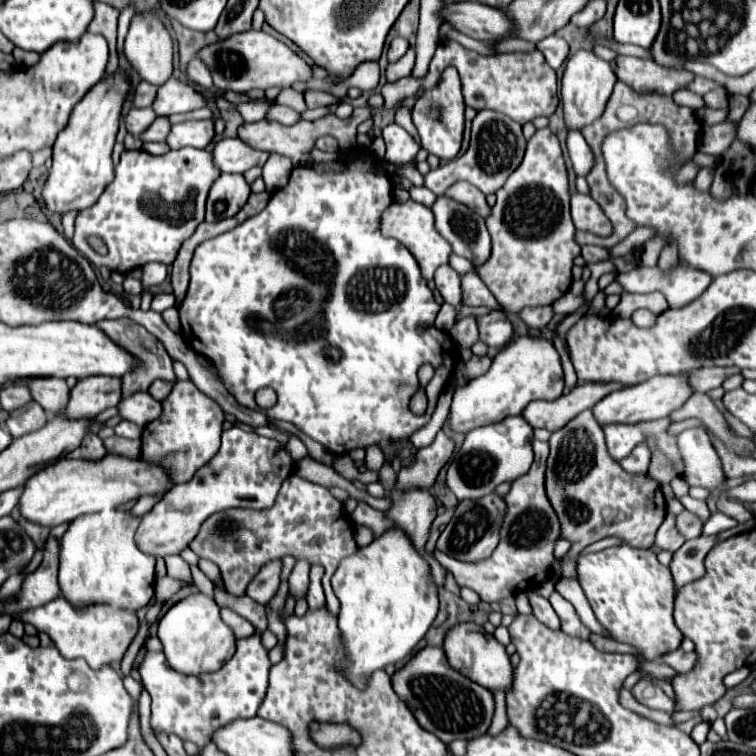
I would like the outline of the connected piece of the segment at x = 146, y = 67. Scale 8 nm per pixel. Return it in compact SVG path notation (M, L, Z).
M140 14L134 16L130 22L130 30L124 42L124 56L132 70L138 72L138 76L154 86L162 86L172 76L172 38L168 30L162 26L158 16L154 14Z

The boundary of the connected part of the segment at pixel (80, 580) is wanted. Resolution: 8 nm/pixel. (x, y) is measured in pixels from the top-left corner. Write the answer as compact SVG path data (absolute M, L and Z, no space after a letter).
M116 508L114 514L98 516L98 514L84 514L70 522L64 536L60 536L60 568L58 568L58 580L62 596L68 598L74 606L88 606L88 604L110 604L112 608L120 610L140 610L148 606L148 602L154 596L154 558L144 554L134 540L136 528L140 524L140 516L132 516L130 510Z

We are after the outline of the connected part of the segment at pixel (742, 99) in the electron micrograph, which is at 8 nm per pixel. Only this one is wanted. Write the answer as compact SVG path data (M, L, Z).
M730 96L730 112L728 112L726 120L738 122L744 116L744 112L748 110L748 106L750 106L750 100L746 96Z

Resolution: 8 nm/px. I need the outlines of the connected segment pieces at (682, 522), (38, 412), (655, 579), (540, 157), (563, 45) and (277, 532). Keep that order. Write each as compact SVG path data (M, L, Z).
M684 510L684 512L680 512L680 514L676 516L676 520L678 520L678 522L676 522L678 532L680 532L686 540L698 538L698 536L702 534L702 520L700 520L696 514Z
M28 402L24 408L12 412L6 418L6 426L12 432L12 438L20 438L24 434L40 430L48 422L48 414L36 402Z
M618 544L578 558L578 582L598 618L598 622L618 642L632 644L646 660L654 660L680 646L682 634L674 624L674 586L668 566L656 560L652 550Z
M536 130L528 140L522 164L496 192L496 204L486 220L492 236L490 258L476 274L492 290L504 312L520 314L524 308L550 306L564 296L572 282L572 264L580 256L570 218L568 174L558 138L548 130Z
M548 36L548 38L540 40L540 42L536 44L536 48L542 50L542 54L546 56L548 66L554 68L554 70L558 70L560 64L562 64L562 62L566 60L566 56L568 56L568 42L562 40L562 38L558 38L558 36Z
M290 474L280 488L276 504L270 510L264 510L264 512L262 510L224 510L220 514L212 514L212 518L208 518L200 528L200 534L190 542L190 550L200 558L212 560L220 568L224 586L230 594L244 594L248 582L260 572L262 566L266 566L272 560L294 556L296 560L306 560L310 566L320 564L324 566L322 588L326 594L326 608L330 614L338 614L338 598L332 594L330 578L338 568L340 560L346 556L352 556L358 550L358 546L354 542L354 524L346 516L342 502L336 500L328 488L314 484L310 480L304 480L298 474Z

